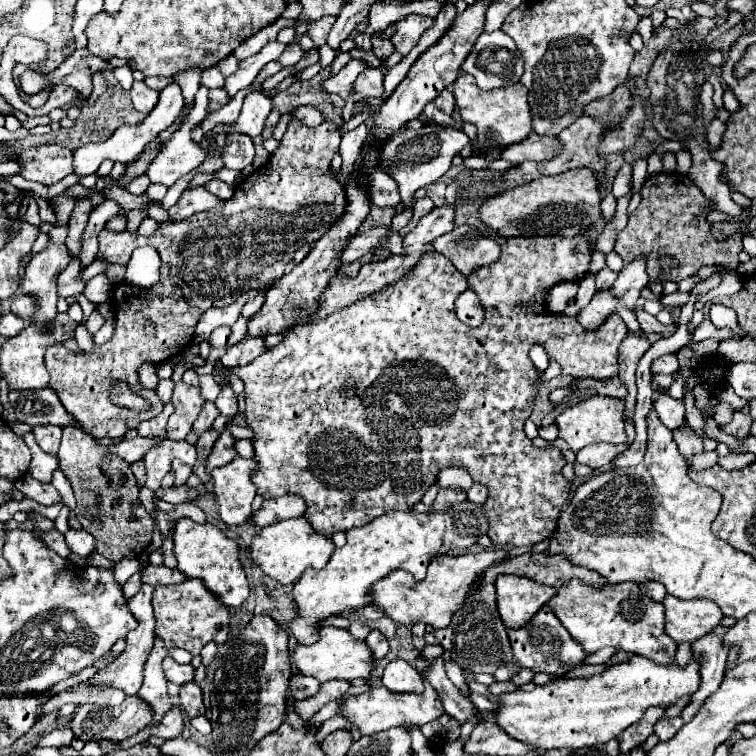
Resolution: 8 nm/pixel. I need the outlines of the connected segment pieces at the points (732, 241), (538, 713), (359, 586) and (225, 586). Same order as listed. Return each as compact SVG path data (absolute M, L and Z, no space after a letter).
M676 172L648 176L642 186L642 202L630 214L626 228L618 234L614 250L622 256L624 262L632 262L636 256L644 256L648 262L650 282L680 282L692 276L698 268L712 264L736 270L740 264L738 254L742 252L744 234L736 232L728 240L716 242L712 236L712 224L706 220L709 211L709 200L686 176Z
M632 656L628 662L614 664L606 672L590 678L550 680L534 690L516 690L510 694L490 696L488 686L472 682L470 690L498 702L496 724L518 742L534 748L586 748L616 738L622 730L638 722L650 706L668 708L676 698L692 696L700 686L698 662L692 658L686 668L678 664L660 666L644 656Z
M462 502L448 512L398 512L390 510L366 526L346 532L346 546L338 548L328 560L326 568L306 568L300 580L294 584L292 596L298 616L290 622L288 630L298 644L314 644L318 640L318 624L330 616L338 616L346 610L360 610L372 604L372 584L382 580L394 570L412 572L414 580L424 580L428 564L442 554L456 554L476 544L480 534L488 532L484 522L484 508Z
M190 518L178 520L174 528L174 554L178 570L186 578L200 578L204 586L228 608L238 608L248 598L248 580L238 560L238 544L226 538L214 524L196 524Z

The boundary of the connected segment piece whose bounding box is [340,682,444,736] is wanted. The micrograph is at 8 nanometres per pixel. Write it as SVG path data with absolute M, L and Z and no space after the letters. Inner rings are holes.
M426 682L426 688L422 694L392 694L384 686L380 686L380 688L370 688L360 696L352 696L352 698L348 698L348 702L340 702L340 704L342 704L342 714L354 726L358 726L364 736L374 734L374 732L382 732L388 728L396 728L402 724L422 726L422 724L432 722L444 714L442 702L430 682Z

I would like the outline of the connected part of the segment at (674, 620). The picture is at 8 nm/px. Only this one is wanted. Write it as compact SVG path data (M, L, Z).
M666 594L666 634L676 642L694 642L712 632L724 618L722 610L706 598L678 600Z

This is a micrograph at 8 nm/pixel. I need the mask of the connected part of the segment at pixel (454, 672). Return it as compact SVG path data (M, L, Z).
M446 660L444 668L448 678L454 683L454 685L462 690L462 696L470 696L470 690L465 682L465 672L464 670L452 660Z

